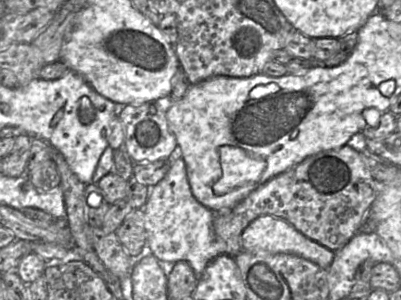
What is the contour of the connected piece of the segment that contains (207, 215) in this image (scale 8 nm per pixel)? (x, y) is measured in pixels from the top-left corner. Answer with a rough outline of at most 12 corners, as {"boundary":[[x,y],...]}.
{"boundary":[[181,156],[149,188],[147,246],[199,279],[222,254]]}

